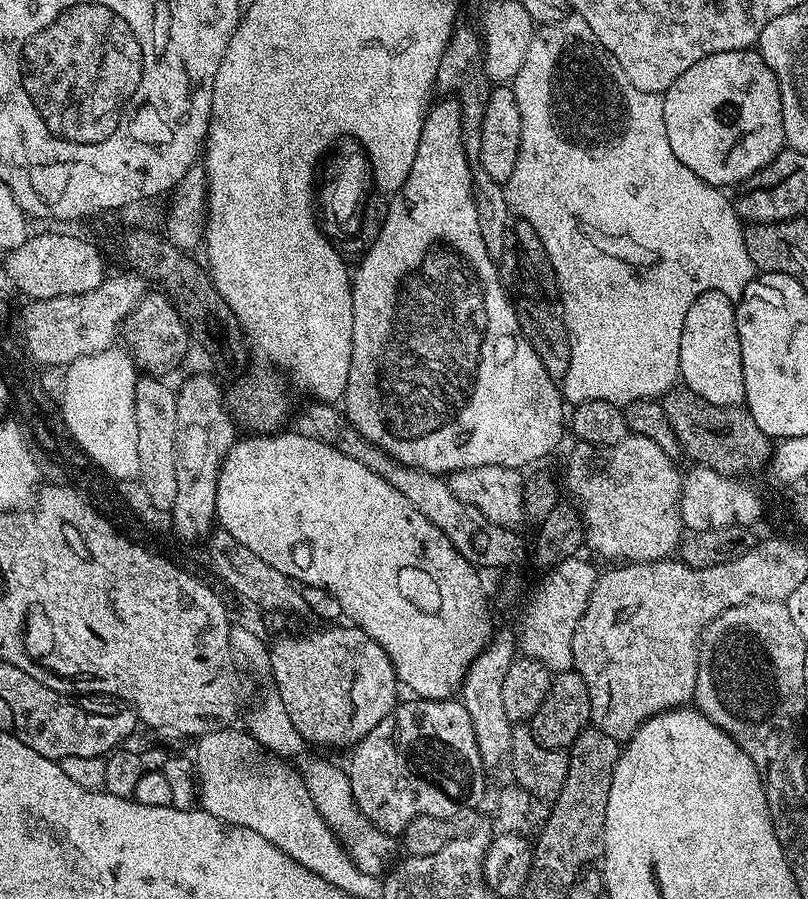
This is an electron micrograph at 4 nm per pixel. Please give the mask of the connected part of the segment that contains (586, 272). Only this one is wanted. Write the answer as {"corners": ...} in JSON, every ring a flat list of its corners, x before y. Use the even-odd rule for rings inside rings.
{"corners":[[570,14,570,28,568,28,568,32,564,32,561,21,560,28,555,28,552,24,541,24,538,30,533,31,532,41,526,50,526,58,522,58,522,66,518,70,518,74,513,76,510,81,514,98,518,98,518,114,522,114,522,142,518,150,518,162,514,162,514,174,510,174,508,183,504,185,504,197,509,209,519,219,530,222,530,226,534,226,534,230,538,234,538,238,542,238,542,246,546,246,546,254,554,266,558,297,560,296,560,304,564,307,562,319,568,331,568,341,570,342,570,370,566,373,562,381,562,395,565,401,572,406,581,404,587,400,601,400,602,402,610,402,617,406,623,406,635,400,654,400,663,397,665,392,677,387,680,380,680,339,682,338,682,322,686,318,686,310,690,310,690,306,696,303,705,292,721,292,722,294,726,294,728,300,733,302,739,301,743,297,750,279,750,261,746,254,746,242,744,241,746,228,740,217,736,214,735,203,731,199,727,200,724,197,725,193,721,189,714,187,712,184,707,184,705,180,698,178,698,174,694,174,694,170,690,170,687,166,682,166,682,162,678,162,678,158,674,158,674,150,670,150,670,138,666,138,663,95,658,92,643,92,642,90,638,90,634,86,634,82,630,82,630,78,624,73,622,66,618,66,615,58,604,49,602,42,592,44,593,39,594,36,584,36,584,28,576,28,575,14]]}

